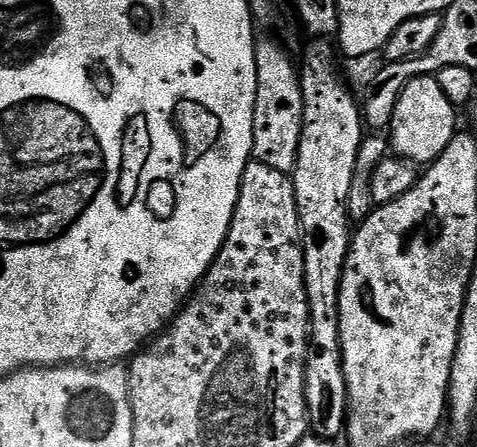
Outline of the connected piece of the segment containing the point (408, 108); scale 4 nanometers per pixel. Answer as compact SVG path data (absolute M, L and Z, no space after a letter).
M434 75L413 78L413 82L409 82L405 90L401 90L401 98L393 110L389 129L390 151L399 159L409 160L416 166L430 166L457 134L455 115L455 105L449 102L449 98L445 98Z

